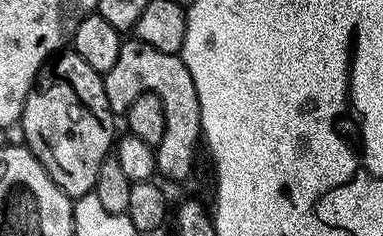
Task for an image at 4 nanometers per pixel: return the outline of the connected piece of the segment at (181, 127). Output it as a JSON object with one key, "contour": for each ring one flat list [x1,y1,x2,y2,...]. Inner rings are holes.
{"contour":[[127,37,120,48,116,65,108,68,102,79,108,104,112,108,125,108,142,94,154,94,164,108,164,140,156,148,156,170,170,182,182,182,194,170,194,157,200,150,202,121,200,100,194,96,192,72,177,54,159,52,152,44,144,44,139,38]]}

